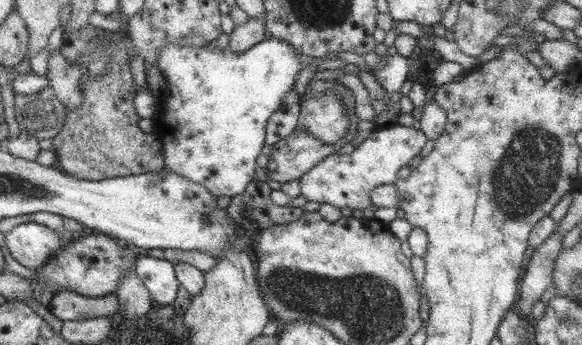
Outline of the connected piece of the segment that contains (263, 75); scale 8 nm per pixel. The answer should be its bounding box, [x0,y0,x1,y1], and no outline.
[155,35,299,198]

